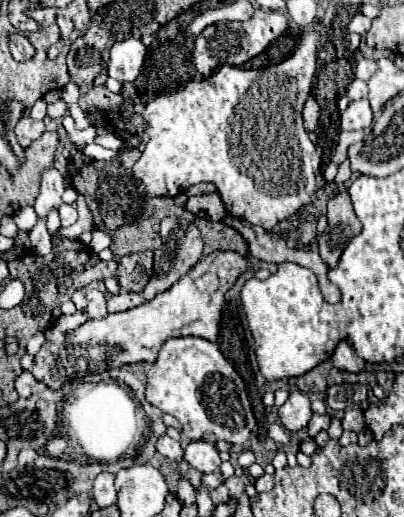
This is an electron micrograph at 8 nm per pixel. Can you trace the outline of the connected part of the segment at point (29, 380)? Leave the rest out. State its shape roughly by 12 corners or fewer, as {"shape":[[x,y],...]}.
{"shape":[[30,371],[16,377],[20,397],[30,397],[36,379]]}

